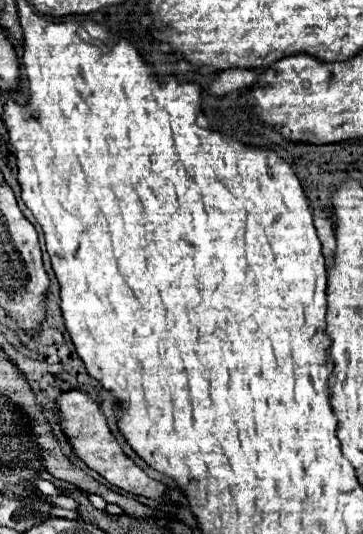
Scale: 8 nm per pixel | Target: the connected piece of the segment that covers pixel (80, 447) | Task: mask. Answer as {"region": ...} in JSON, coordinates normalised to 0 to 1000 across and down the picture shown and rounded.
{"region":[[[182,732],[154,747],[154,770],[160,770],[160,788],[171,811],[187,818],[187,830],[198,833],[204,856],[231,863],[253,882],[275,886],[298,904],[331,912],[336,919],[358,927],[397,927],[397,931],[441,931],[452,923],[452,908],[430,897],[413,897],[369,863],[358,863],[325,826],[314,826],[292,785],[275,770],[275,758],[259,755],[237,736],[226,732]]]}

